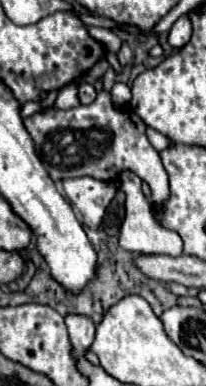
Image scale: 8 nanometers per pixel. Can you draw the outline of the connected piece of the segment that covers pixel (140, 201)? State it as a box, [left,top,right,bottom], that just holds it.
[119,173,183,257]

